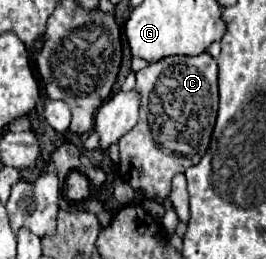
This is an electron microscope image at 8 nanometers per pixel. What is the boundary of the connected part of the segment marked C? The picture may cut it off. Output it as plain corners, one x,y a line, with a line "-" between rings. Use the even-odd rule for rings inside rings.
207,54
199,56
171,56
159,62
151,62
147,68
137,72
137,86
141,94
141,118
133,130
119,140
119,172
129,174
133,190
143,190
143,196
163,202
171,192
171,180
175,174
183,174
189,166
199,164
209,148
209,140
217,118
217,62

